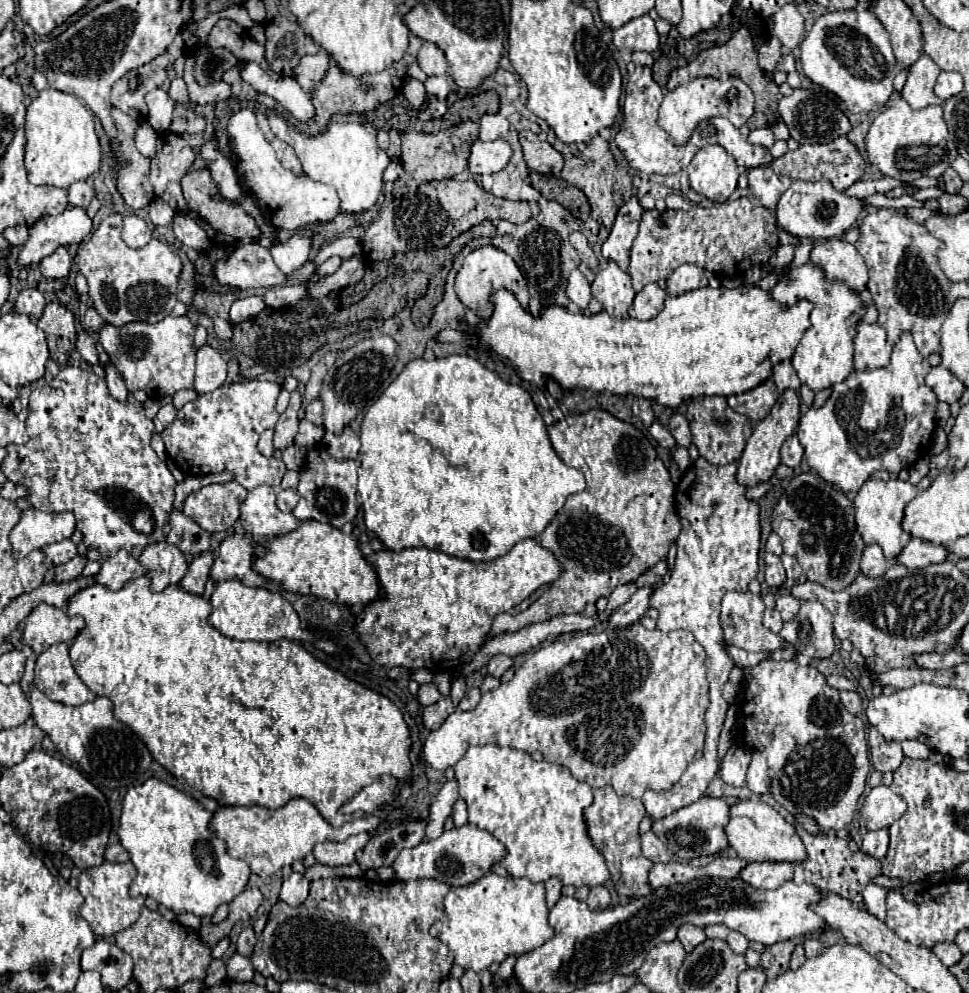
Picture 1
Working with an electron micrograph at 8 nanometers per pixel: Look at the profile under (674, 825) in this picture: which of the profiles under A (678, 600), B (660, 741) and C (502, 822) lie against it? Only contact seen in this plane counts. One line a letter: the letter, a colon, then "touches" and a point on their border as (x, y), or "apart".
A: touches (678, 809)
B: apart
C: apart

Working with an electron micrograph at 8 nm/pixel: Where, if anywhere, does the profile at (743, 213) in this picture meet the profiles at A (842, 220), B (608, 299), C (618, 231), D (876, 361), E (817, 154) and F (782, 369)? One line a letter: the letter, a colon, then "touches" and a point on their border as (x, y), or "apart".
A: touches (776, 220)
B: touches (631, 282)
C: touches (633, 240)
D: apart
E: apart
F: apart

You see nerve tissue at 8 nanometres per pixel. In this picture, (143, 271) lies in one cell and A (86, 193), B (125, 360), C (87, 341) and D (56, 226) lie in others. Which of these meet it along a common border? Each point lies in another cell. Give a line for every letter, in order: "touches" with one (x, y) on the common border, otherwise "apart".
A: apart
B: touches (137, 321)
C: apart
D: touches (86, 237)

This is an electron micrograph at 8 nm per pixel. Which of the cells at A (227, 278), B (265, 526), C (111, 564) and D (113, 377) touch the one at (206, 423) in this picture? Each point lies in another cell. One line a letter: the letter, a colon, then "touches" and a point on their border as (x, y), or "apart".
A: apart
B: touches (263, 484)
C: apart
D: apart

